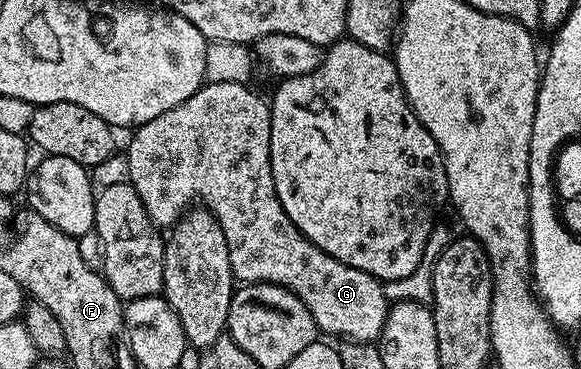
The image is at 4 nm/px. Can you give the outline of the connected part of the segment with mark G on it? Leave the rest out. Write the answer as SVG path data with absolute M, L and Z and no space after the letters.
M206 82L201 85L199 91L191 94L191 98L187 98L187 102L179 102L179 106L151 118L151 122L138 124L135 131L130 135L134 136L129 140L129 152L127 151L129 161L128 183L132 184L135 194L139 194L141 205L145 208L146 217L152 220L154 225L161 230L172 229L173 225L185 215L194 201L200 202L213 213L213 217L216 218L219 226L225 232L227 250L231 258L231 270L238 281L245 284L278 284L288 288L289 291L294 292L300 298L303 306L307 306L307 310L311 310L311 318L317 323L318 329L324 335L326 332L329 336L342 336L340 339L345 342L368 345L380 337L383 322L387 318L391 307L391 301L384 296L382 281L376 280L371 274L367 274L363 270L355 270L351 266L331 258L331 254L319 250L319 246L312 244L291 222L291 218L287 218L287 214L275 194L275 182L271 174L271 118L269 117L269 106L264 99L261 101L251 89L252 87L236 84L235 82L215 82L214 84Z

